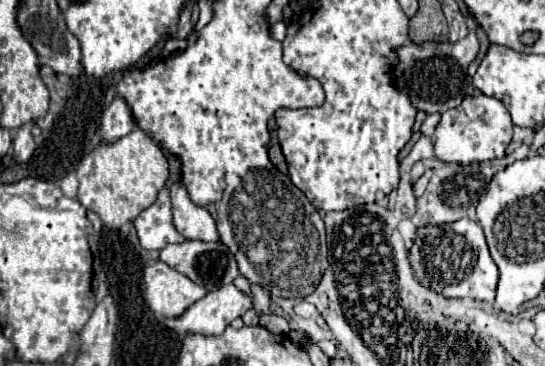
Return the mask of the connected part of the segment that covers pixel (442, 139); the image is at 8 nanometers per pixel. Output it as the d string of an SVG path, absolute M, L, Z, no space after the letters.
M472 95L462 101L460 107L444 111L434 133L434 153L446 163L472 163L502 159L506 147L512 141L512 119L498 99L486 95Z

